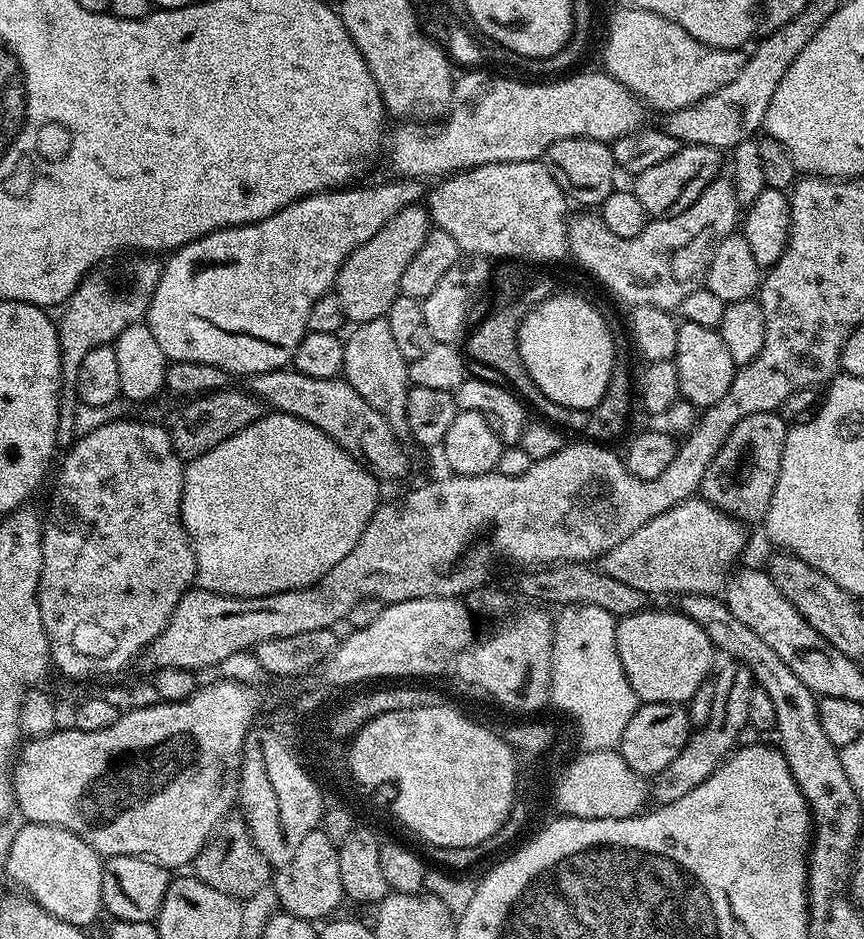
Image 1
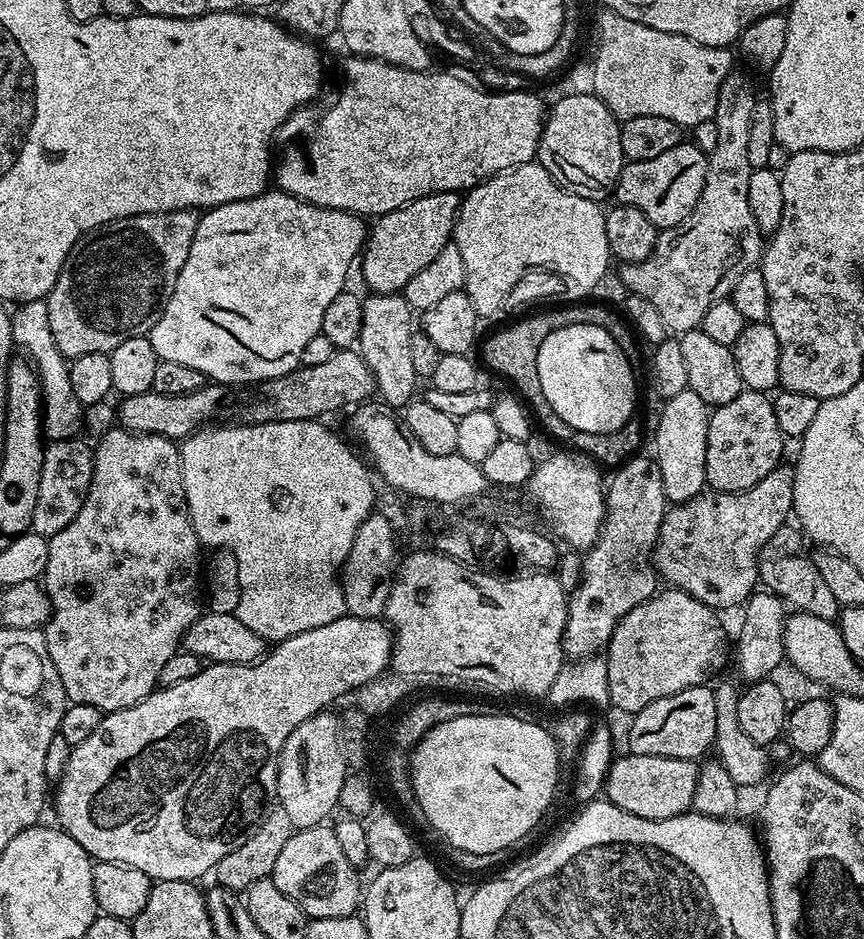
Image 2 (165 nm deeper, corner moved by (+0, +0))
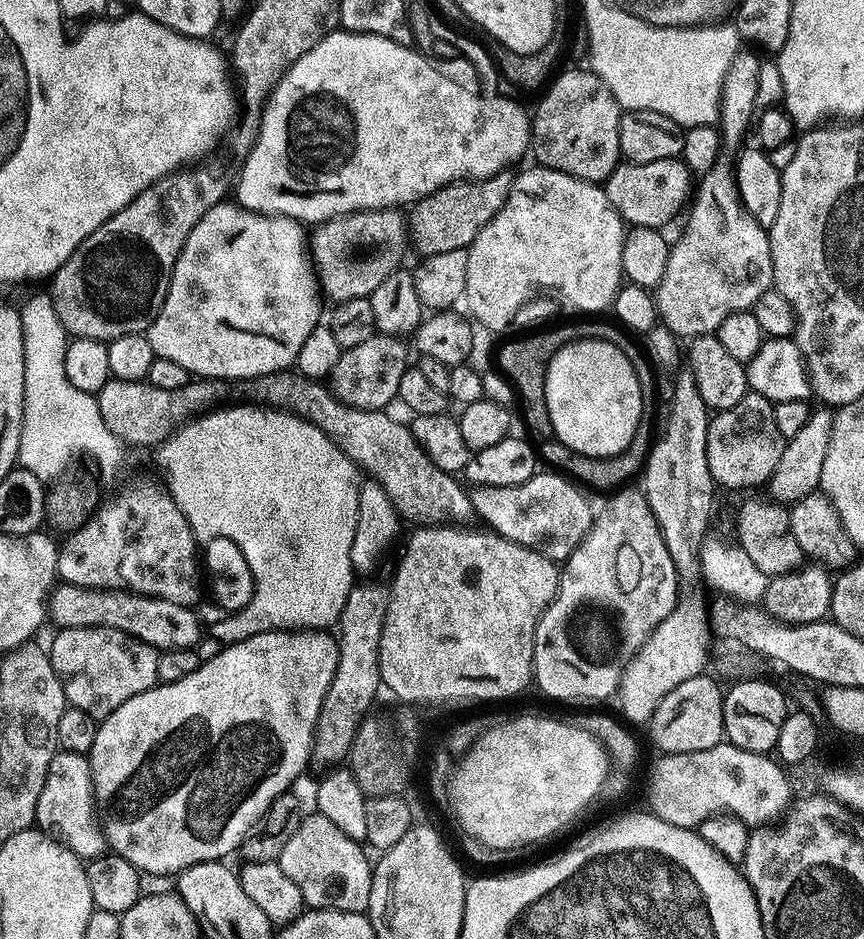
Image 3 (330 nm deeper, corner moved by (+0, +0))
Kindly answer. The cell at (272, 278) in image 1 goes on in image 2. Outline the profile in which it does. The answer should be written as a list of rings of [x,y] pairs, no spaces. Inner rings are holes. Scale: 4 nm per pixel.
[[[265,190],[261,196],[255,196],[249,200],[239,200],[207,209],[200,216],[198,230],[194,230],[194,242],[190,242],[190,254],[186,254],[182,274],[178,274],[178,282],[174,282],[174,294],[170,294],[159,322],[147,335],[154,346],[157,361],[165,360],[179,362],[181,366],[194,366],[194,370],[202,370],[202,374],[209,381],[225,386],[231,386],[231,384],[256,386],[263,381],[278,378],[282,374],[290,374],[301,367],[300,355],[304,347],[309,344],[310,338],[320,335],[322,318],[326,314],[326,309],[330,307],[330,302],[334,302],[334,298],[338,298],[338,294],[345,291],[347,284],[344,283],[348,280],[348,271],[351,268],[353,271],[369,231],[365,217],[356,216],[346,210],[323,208],[279,190]]]

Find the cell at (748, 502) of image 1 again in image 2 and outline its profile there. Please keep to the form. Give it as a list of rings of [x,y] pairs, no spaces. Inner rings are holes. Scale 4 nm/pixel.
[[[742,390],[738,398],[717,404],[708,417],[706,438],[706,484],[713,492],[750,490],[781,467],[786,438],[778,430],[771,399],[762,392]]]

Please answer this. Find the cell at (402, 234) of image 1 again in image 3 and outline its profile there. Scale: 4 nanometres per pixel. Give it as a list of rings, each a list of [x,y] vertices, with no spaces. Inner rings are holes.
[[[505,170],[485,180],[448,184],[416,203],[410,212],[410,232],[415,243],[416,240],[420,243],[421,253],[424,256],[442,254],[446,250],[467,248],[472,244],[478,230],[482,230],[498,210],[502,210],[512,189],[512,178],[513,173]]]

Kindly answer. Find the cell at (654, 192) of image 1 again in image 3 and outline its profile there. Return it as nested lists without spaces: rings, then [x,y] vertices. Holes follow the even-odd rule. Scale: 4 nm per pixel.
[[[680,158],[641,164],[621,162],[603,185],[604,193],[621,220],[638,228],[658,229],[663,229],[668,221],[680,214],[680,206],[689,201],[693,188],[693,175]]]

